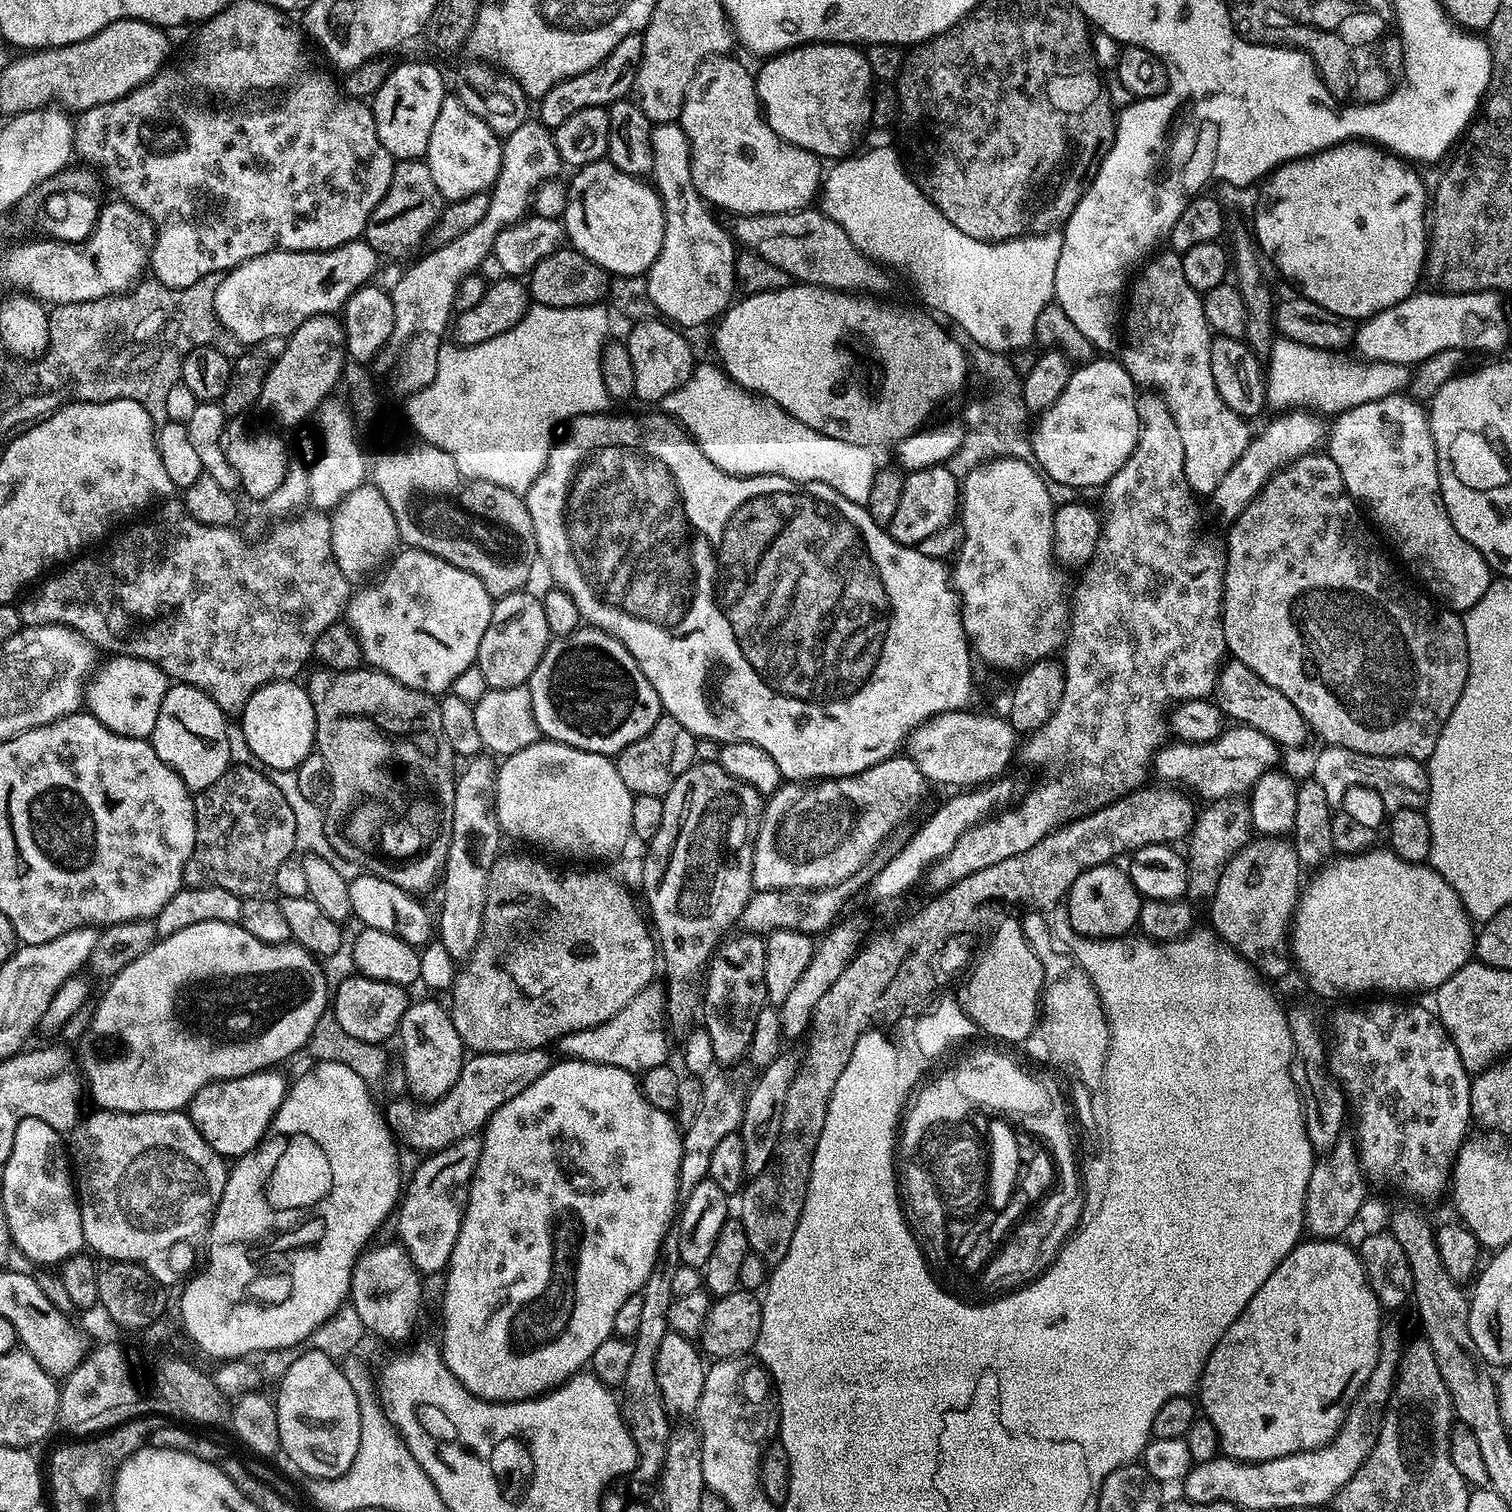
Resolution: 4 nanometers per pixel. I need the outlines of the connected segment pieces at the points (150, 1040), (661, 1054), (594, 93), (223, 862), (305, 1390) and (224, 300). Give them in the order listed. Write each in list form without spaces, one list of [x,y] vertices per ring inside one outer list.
[[[198,922],[198,926],[186,926],[186,930],[178,930],[178,934],[157,939],[153,948],[146,950],[142,958],[134,958],[130,966],[111,977],[109,984],[112,985],[105,990],[104,997],[95,1001],[91,1028],[78,1041],[78,1068],[82,1073],[87,1095],[89,1092],[96,1103],[95,1107],[105,1112],[178,1112],[187,1109],[192,1099],[207,1084],[213,1084],[216,1080],[233,1080],[239,1076],[249,1076],[252,1072],[263,1072],[273,1066],[280,1066],[283,1060],[290,1059],[300,1047],[303,1049],[309,1043],[318,1018],[330,1007],[330,993],[321,961],[317,957],[295,942],[262,942],[254,938],[254,934],[241,928],[239,923]]]
[[[663,987],[644,988],[614,1018],[597,1028],[587,1028],[566,1034],[558,1041],[560,1056],[574,1060],[585,1060],[606,1066],[618,1066],[633,1074],[643,1074],[652,1067],[662,1067],[668,1060],[668,1036],[664,1002],[666,992]]]
[[[641,33],[630,34],[626,38],[622,38],[622,42],[618,42],[618,46],[614,46],[614,50],[610,50],[610,54],[606,54],[606,58],[602,58],[602,62],[598,62],[598,66],[590,66],[590,70],[586,70],[582,74],[574,74],[554,85],[548,93],[539,97],[539,123],[549,130],[554,130],[558,126],[562,126],[562,122],[566,122],[566,118],[570,118],[570,114],[574,114],[578,110],[607,108],[609,104],[625,99],[632,92],[638,74],[638,66],[642,62],[643,41]]]
[[[232,766],[218,782],[195,793],[194,799],[196,841],[184,867],[184,884],[230,890],[241,898],[271,893],[278,866],[293,859],[295,822],[294,812],[269,775],[256,766]]]
[[[299,1358],[278,1383],[278,1448],[292,1459],[294,1467],[305,1472],[305,1477],[332,1480],[346,1474],[358,1454],[360,1411],[343,1367],[335,1359],[316,1359]]]
[[[363,239],[351,240],[349,244],[325,252],[277,250],[262,254],[258,258],[250,258],[237,268],[230,268],[223,273],[214,298],[216,318],[222,322],[224,329],[234,334],[234,338],[238,338],[244,346],[256,346],[252,344],[272,340],[275,336],[287,338],[294,330],[298,330],[298,326],[302,326],[302,322],[310,318],[339,313],[344,303],[373,279],[376,260],[378,261],[378,253]]]

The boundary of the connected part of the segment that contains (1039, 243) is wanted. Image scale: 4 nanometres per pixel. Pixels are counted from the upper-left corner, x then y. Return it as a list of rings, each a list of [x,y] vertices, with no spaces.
[[[872,148],[869,152],[862,153],[861,156],[856,155],[852,154],[847,158],[837,159],[833,163],[836,165],[829,172],[827,169],[822,180],[822,200],[824,196],[822,211],[824,215],[829,216],[834,222],[838,222],[838,226],[842,226],[842,230],[846,230],[850,242],[854,242],[854,246],[858,246],[858,250],[862,250],[866,255],[877,258],[885,265],[897,264],[900,268],[908,267],[908,272],[912,275],[912,280],[916,283],[921,298],[933,308],[931,311],[933,313],[941,312],[942,315],[949,316],[953,320],[951,323],[955,327],[966,330],[966,334],[970,334],[970,338],[974,338],[974,342],[978,342],[978,346],[986,346],[986,350],[994,350],[1005,354],[1011,354],[1017,349],[1027,349],[1036,339],[1035,323],[1038,314],[1042,313],[1046,305],[1053,303],[1056,294],[1054,290],[1054,270],[1058,270],[1058,258],[1062,254],[1062,242],[1064,241],[1063,235],[1059,231],[1049,230],[1027,236],[1017,236],[1015,240],[989,242],[978,238],[970,238],[970,234],[962,234],[962,230],[958,230],[958,226],[954,226],[954,222],[949,222],[944,217],[942,210],[938,210],[928,201],[928,196],[920,189],[919,183],[913,177],[911,180],[904,173],[904,164],[900,161],[900,156],[894,149]]]

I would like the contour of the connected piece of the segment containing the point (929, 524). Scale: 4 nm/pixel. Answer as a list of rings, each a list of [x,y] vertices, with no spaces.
[[[935,464],[932,468],[923,468],[905,475],[898,510],[894,510],[894,518],[886,526],[886,531],[898,543],[919,546],[922,538],[938,534],[938,530],[949,527],[957,519],[962,484],[950,469],[951,467]]]

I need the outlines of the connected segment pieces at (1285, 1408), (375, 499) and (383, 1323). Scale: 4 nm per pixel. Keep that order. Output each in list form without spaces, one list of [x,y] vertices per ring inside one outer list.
[[[1308,1238],[1297,1244],[1294,1250],[1290,1250],[1290,1254],[1286,1254],[1286,1258],[1282,1258],[1282,1262],[1274,1270],[1274,1274],[1270,1274],[1270,1278],[1266,1278],[1266,1282],[1262,1282],[1258,1294],[1254,1294],[1254,1298],[1250,1298],[1246,1310],[1242,1310],[1242,1314],[1234,1322],[1234,1326],[1230,1326],[1226,1330],[1226,1334],[1222,1334],[1218,1346],[1214,1346],[1204,1367],[1204,1372],[1200,1375],[1198,1408],[1203,1419],[1209,1420],[1216,1433],[1220,1435],[1220,1452],[1229,1456],[1230,1459],[1242,1460],[1245,1464],[1261,1464],[1267,1460],[1299,1452],[1313,1452],[1316,1448],[1323,1448],[1325,1445],[1331,1444],[1339,1435],[1340,1428],[1348,1420],[1349,1413],[1352,1412],[1354,1405],[1361,1399],[1362,1393],[1367,1388],[1368,1380],[1371,1379],[1376,1369],[1376,1363],[1380,1361],[1382,1305],[1379,1298],[1376,1297],[1376,1291],[1368,1281],[1364,1264],[1360,1261],[1359,1251],[1353,1245],[1351,1248],[1348,1244],[1340,1243],[1344,1242],[1336,1238]]]
[[[371,482],[360,484],[358,490],[350,493],[331,513],[330,519],[334,556],[342,574],[346,574],[353,585],[363,585],[367,576],[374,575],[376,571],[379,573],[401,547],[398,522],[394,522],[394,514],[390,506],[386,506],[386,498],[382,498],[382,494]]]
[[[403,1244],[369,1246],[356,1257],[352,1281],[348,1287],[350,1304],[358,1312],[365,1329],[384,1340],[404,1340],[420,1316],[421,1273],[416,1271]]]

